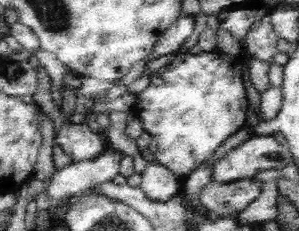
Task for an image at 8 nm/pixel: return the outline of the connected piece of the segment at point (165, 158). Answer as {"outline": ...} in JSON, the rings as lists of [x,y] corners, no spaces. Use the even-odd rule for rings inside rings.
{"outline":[[[218,48],[209,53],[202,52],[197,55],[191,55],[187,51],[177,55],[169,64],[159,68],[157,71],[151,73],[149,85],[137,94],[134,105],[134,112],[143,123],[144,131],[150,133],[152,139],[148,145],[148,149],[152,151],[156,161],[168,167],[173,173],[179,177],[185,178],[197,166],[203,163],[232,133],[237,129],[241,129],[246,125],[247,111],[250,109],[247,100],[247,91],[245,90],[245,81],[243,81],[243,57],[231,56],[223,53]]]}

